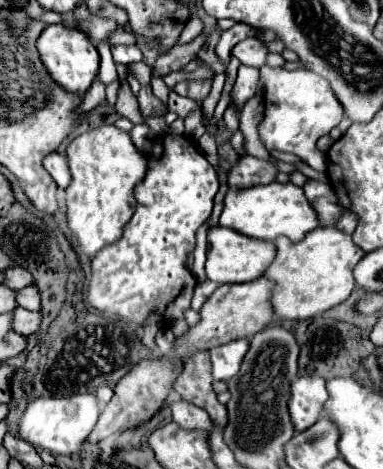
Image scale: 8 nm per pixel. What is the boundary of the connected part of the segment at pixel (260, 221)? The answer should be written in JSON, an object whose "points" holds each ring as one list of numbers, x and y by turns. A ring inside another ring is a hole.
{"points":[[271,182,265,186,253,186,251,190,229,190,225,196,225,208,221,212,219,226,231,228,243,236,257,240,275,240,277,236,285,234,289,240,297,242,319,226,319,218,299,186,289,182]]}

